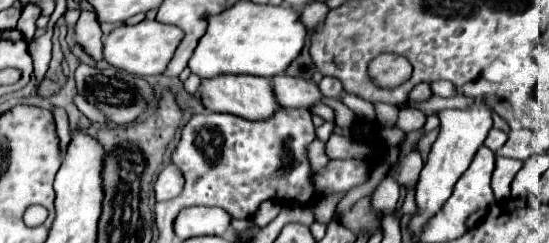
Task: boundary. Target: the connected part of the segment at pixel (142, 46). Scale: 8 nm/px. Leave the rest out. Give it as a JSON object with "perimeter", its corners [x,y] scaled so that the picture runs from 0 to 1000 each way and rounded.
{"perimeter":[[[259,82],[248,107],[215,107],[200,132],[189,181],[189,239],[219,288],[233,288],[251,313],[288,313],[299,305],[310,247],[317,239],[321,198],[328,189],[335,132],[324,107],[295,99],[288,82]]]}

